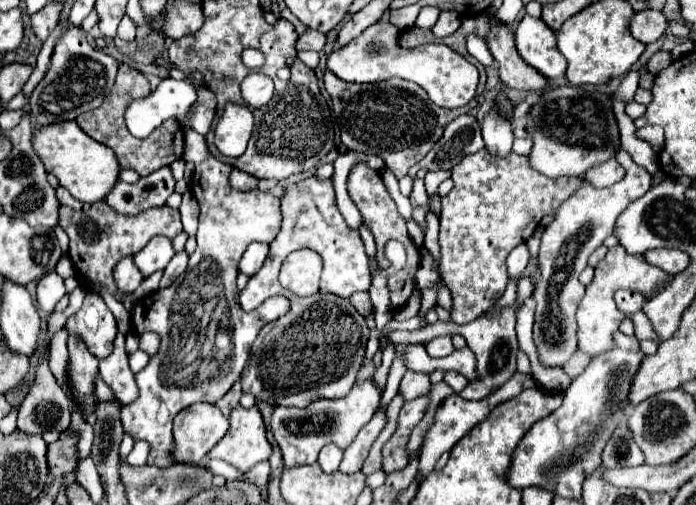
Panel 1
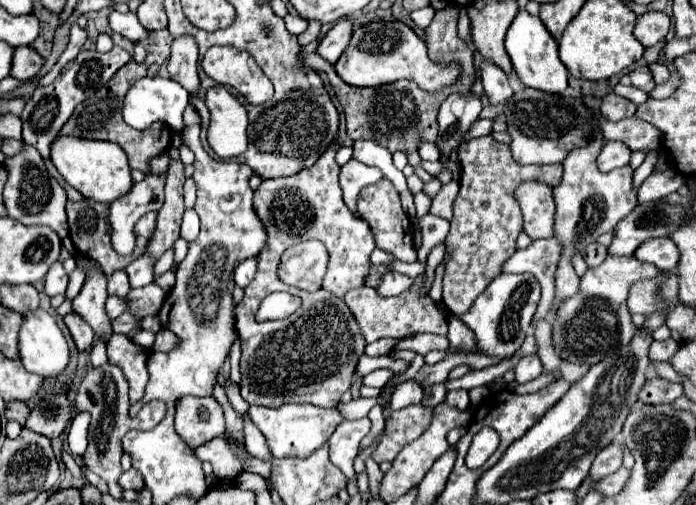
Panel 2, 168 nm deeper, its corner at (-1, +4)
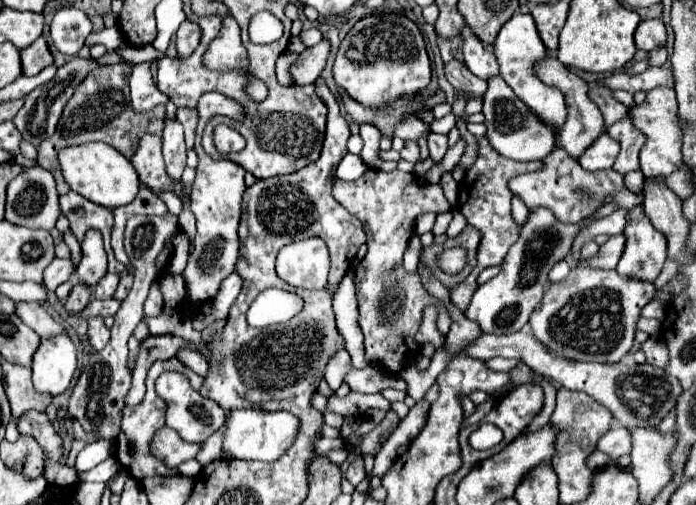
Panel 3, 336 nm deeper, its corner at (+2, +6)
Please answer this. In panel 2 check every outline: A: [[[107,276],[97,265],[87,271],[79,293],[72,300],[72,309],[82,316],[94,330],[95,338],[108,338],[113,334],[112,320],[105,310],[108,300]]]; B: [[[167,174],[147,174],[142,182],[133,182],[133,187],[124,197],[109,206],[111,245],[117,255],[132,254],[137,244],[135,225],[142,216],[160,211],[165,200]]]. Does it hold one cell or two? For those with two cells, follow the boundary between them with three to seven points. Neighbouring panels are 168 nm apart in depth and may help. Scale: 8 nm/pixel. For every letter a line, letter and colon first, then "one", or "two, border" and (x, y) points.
A: one
B: one

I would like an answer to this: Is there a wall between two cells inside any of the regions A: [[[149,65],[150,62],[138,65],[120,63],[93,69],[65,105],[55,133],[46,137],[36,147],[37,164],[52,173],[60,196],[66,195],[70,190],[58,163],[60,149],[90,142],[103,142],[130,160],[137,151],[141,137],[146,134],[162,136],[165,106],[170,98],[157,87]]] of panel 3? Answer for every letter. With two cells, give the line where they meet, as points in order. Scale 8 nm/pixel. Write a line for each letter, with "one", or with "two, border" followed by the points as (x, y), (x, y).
A: two, border (133, 65), (128, 75), (129, 104), (132, 110), (141, 113), (160, 105), (164, 106)

